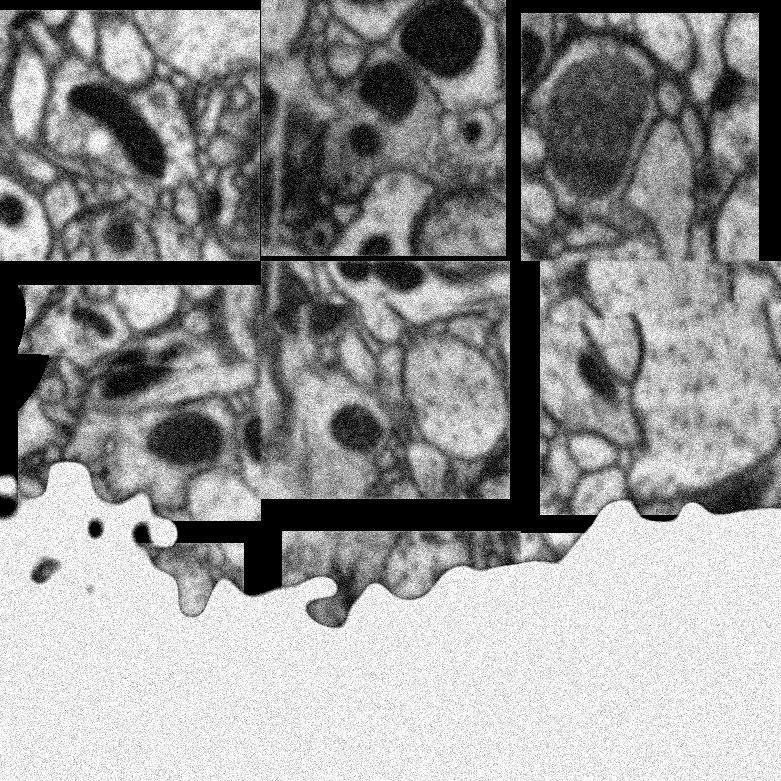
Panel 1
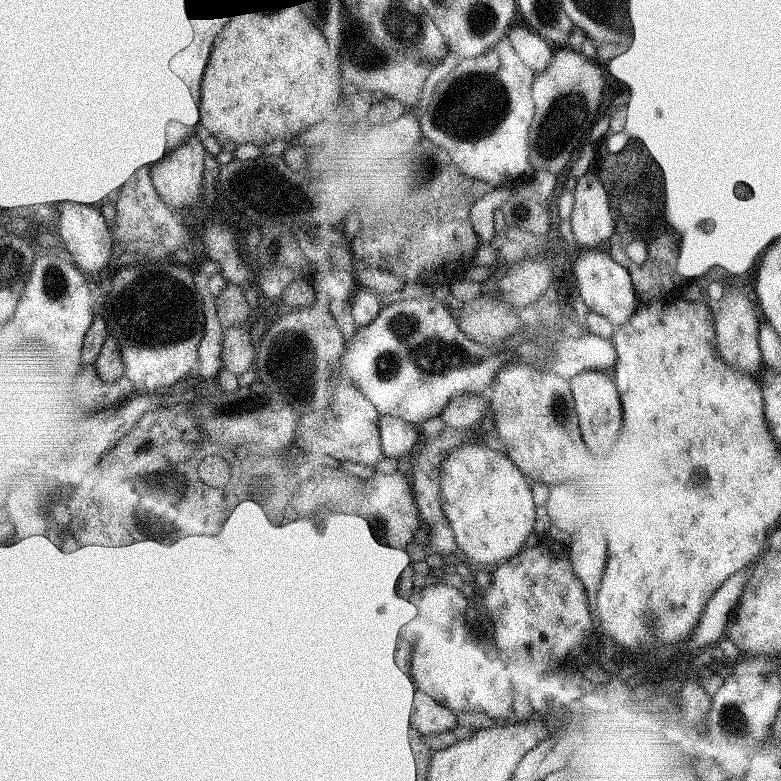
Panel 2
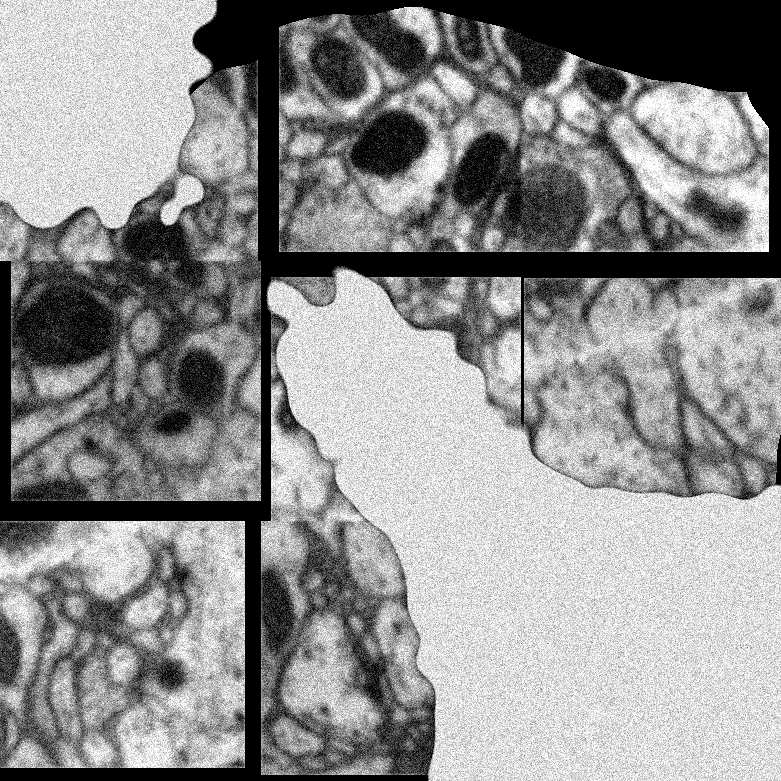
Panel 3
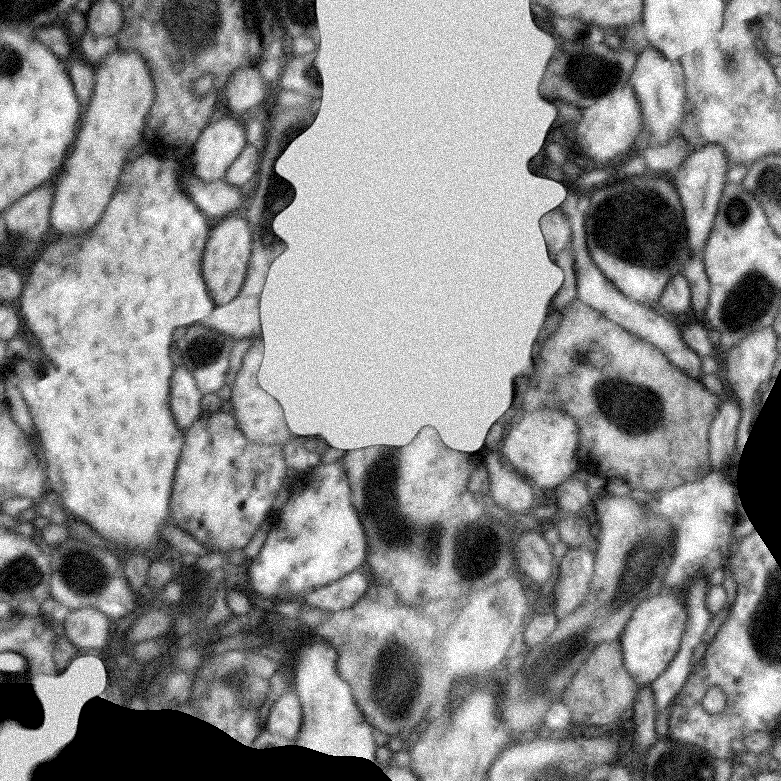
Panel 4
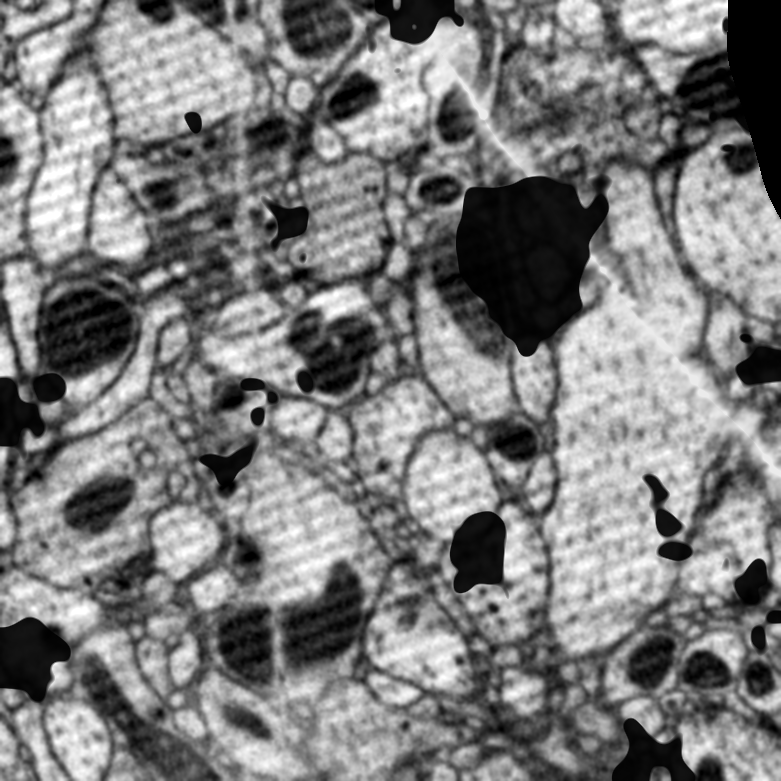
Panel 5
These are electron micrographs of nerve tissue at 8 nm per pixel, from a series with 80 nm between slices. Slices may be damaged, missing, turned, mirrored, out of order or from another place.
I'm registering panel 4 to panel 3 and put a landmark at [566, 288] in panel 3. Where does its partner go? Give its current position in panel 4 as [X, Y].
[181, 63]

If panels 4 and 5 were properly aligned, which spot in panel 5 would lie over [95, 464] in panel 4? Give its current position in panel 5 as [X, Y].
[629, 558]

